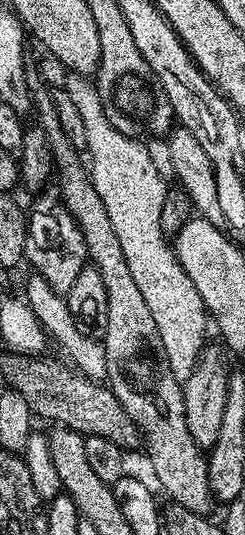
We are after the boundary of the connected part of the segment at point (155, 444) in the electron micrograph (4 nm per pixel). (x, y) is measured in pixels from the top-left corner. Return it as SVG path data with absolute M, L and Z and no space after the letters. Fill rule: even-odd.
M28 63L25 71L34 115L37 115L35 118L46 133L55 176L60 176L60 199L78 223L82 239L86 239L89 262L100 272L106 287L106 327L102 334L108 367L106 384L118 403L122 403L126 415L130 415L140 429L143 448L148 448L148 461L156 476L155 484L164 488L165 495L172 500L171 504L191 513L211 514L214 498L208 486L208 459L205 450L194 443L186 427L183 384L174 379L174 371L170 371L170 363L166 363L162 339L158 335L158 327L154 327L154 315L150 315L150 307L146 299L142 299L138 283L134 283L130 276L130 267L126 267L122 243L118 243L118 235L114 235L114 227L110 224L110 215L106 215L106 207L102 199L98 199L98 191L94 191L91 172L85 162L84 165L80 162L79 151L72 146L68 138L71 136L62 127L52 89L40 78L35 64Z

